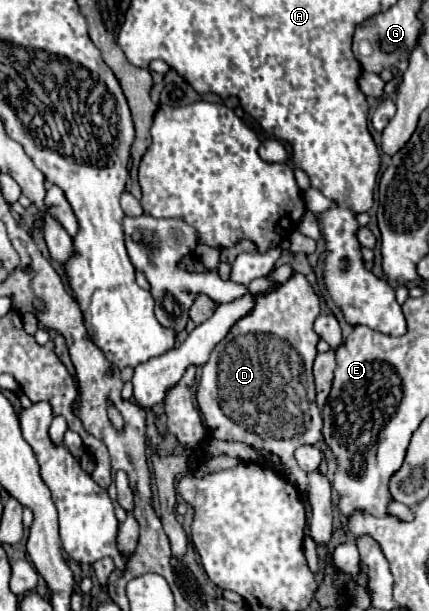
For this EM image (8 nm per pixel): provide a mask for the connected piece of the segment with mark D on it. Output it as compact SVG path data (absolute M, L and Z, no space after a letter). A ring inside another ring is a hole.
M302 273L292 275L272 293L258 295L256 311L240 319L240 323L236 323L236 327L232 327L232 331L214 347L210 359L200 371L200 381L196 387L198 409L210 435L220 441L240 441L256 447L258 451L278 455L288 471L288 481L302 493L308 491L308 479L292 459L292 451L300 445L314 445L322 441L322 415L316 407L316 391L312 379L312 361L318 353L316 343L320 341L312 325L318 315L320 297Z

